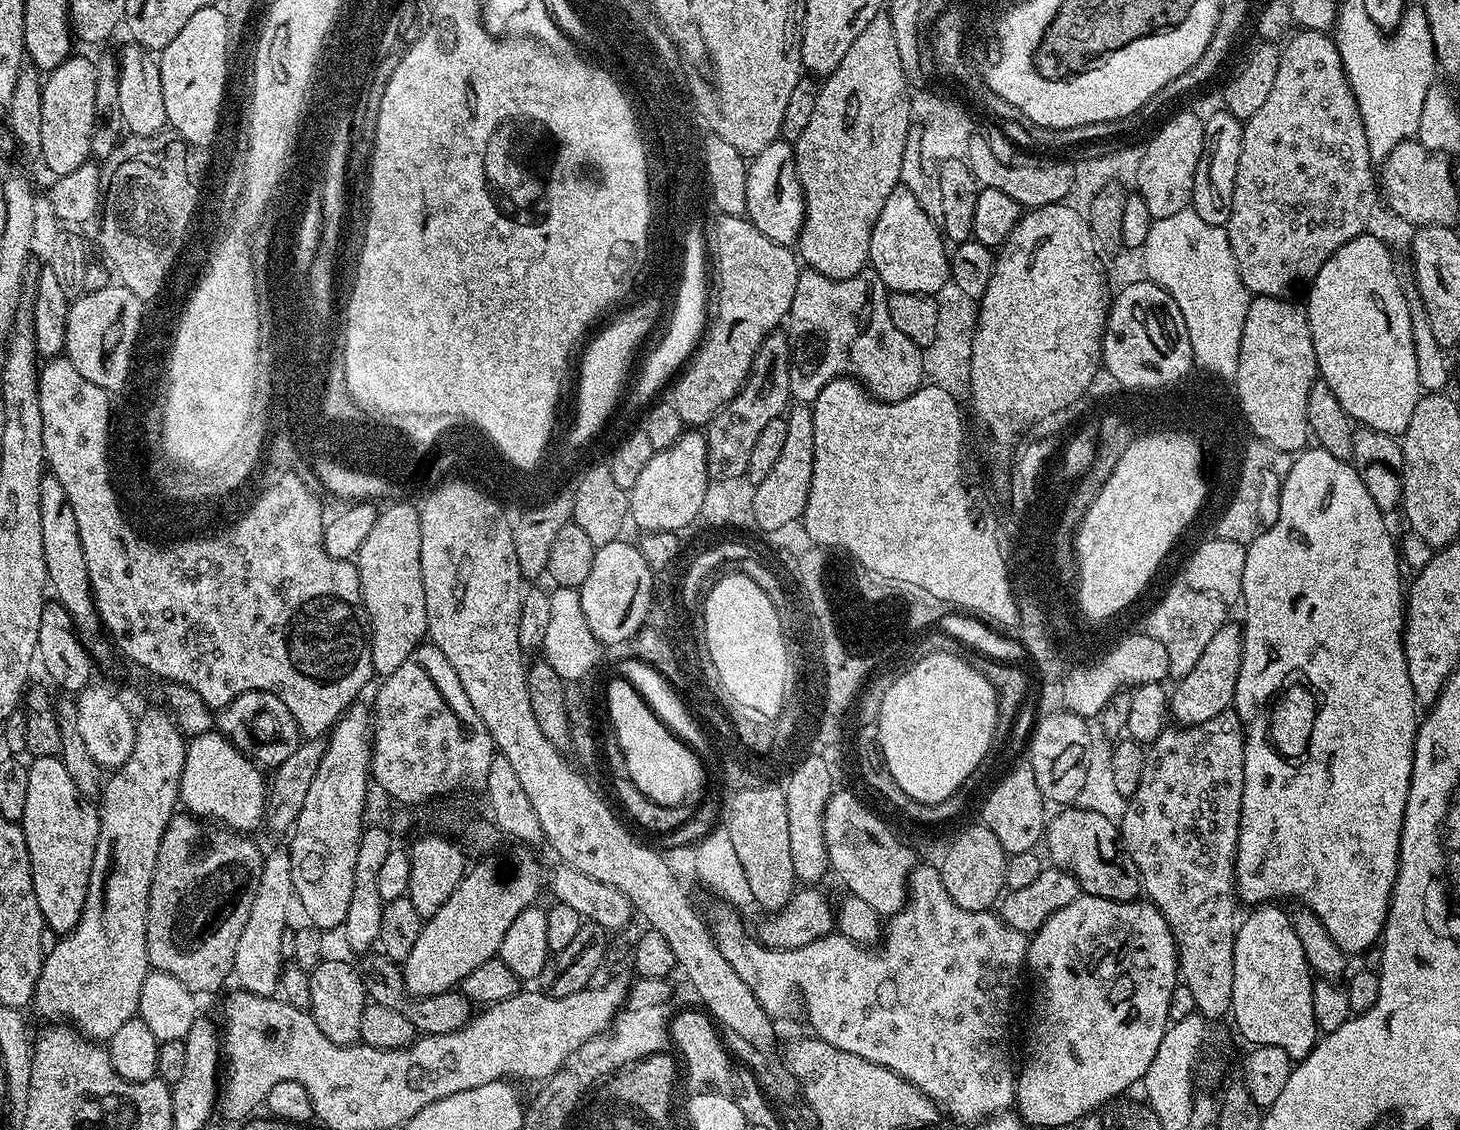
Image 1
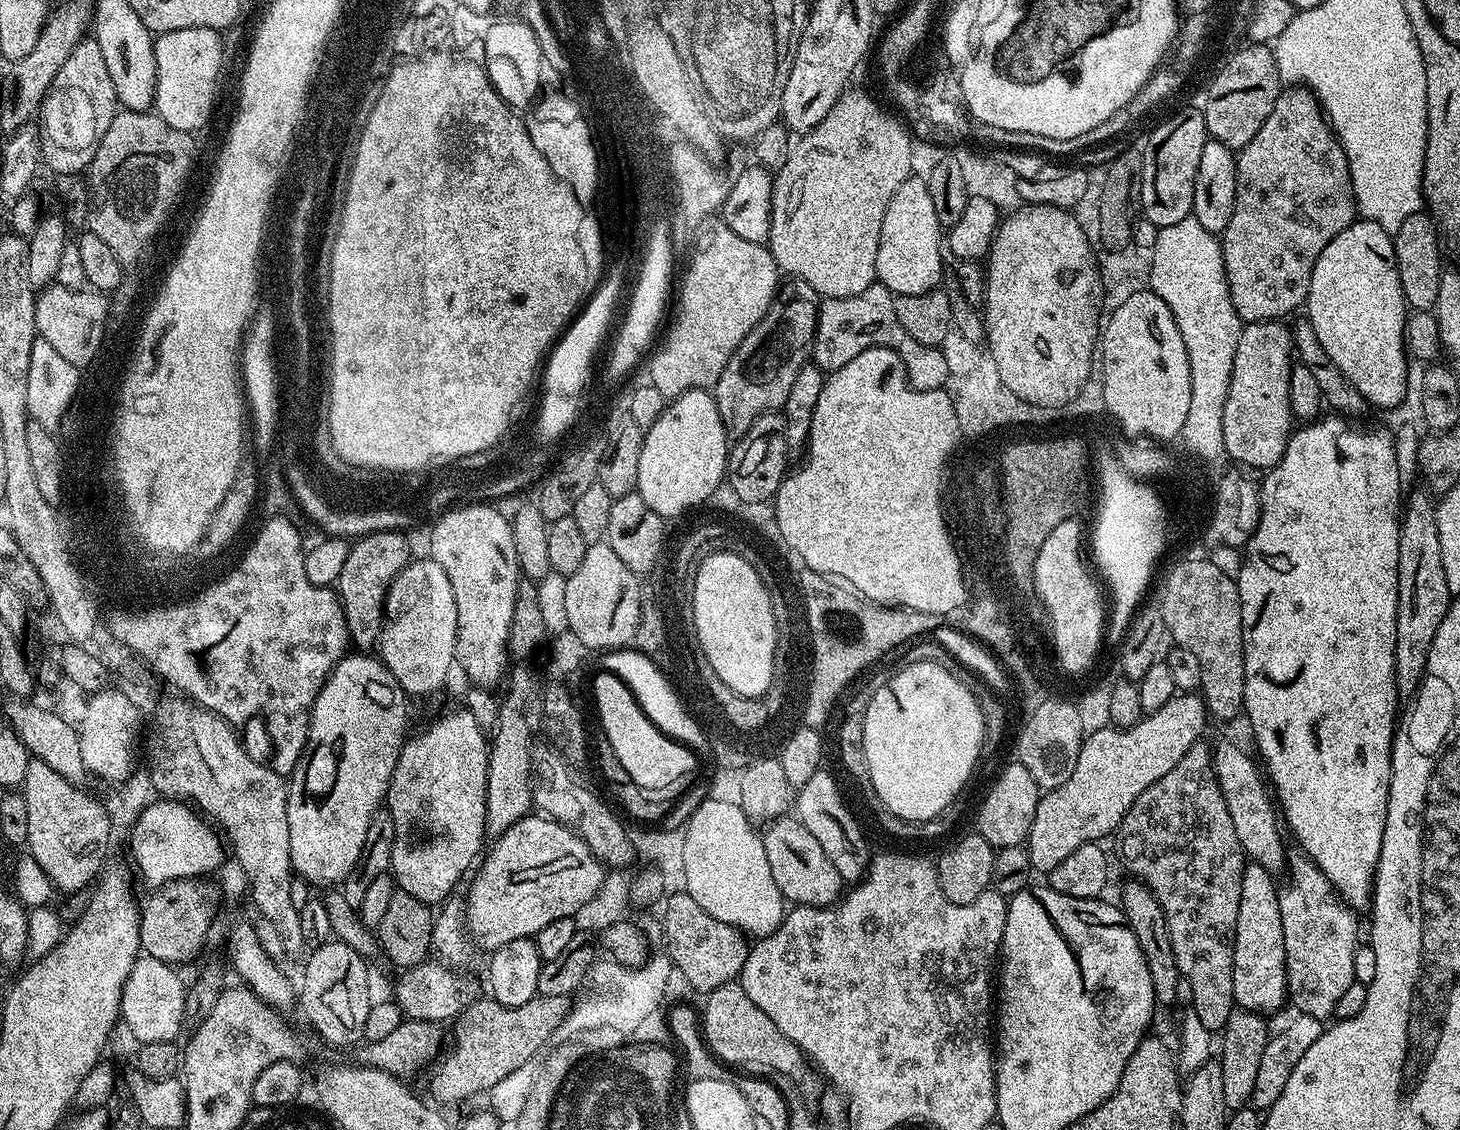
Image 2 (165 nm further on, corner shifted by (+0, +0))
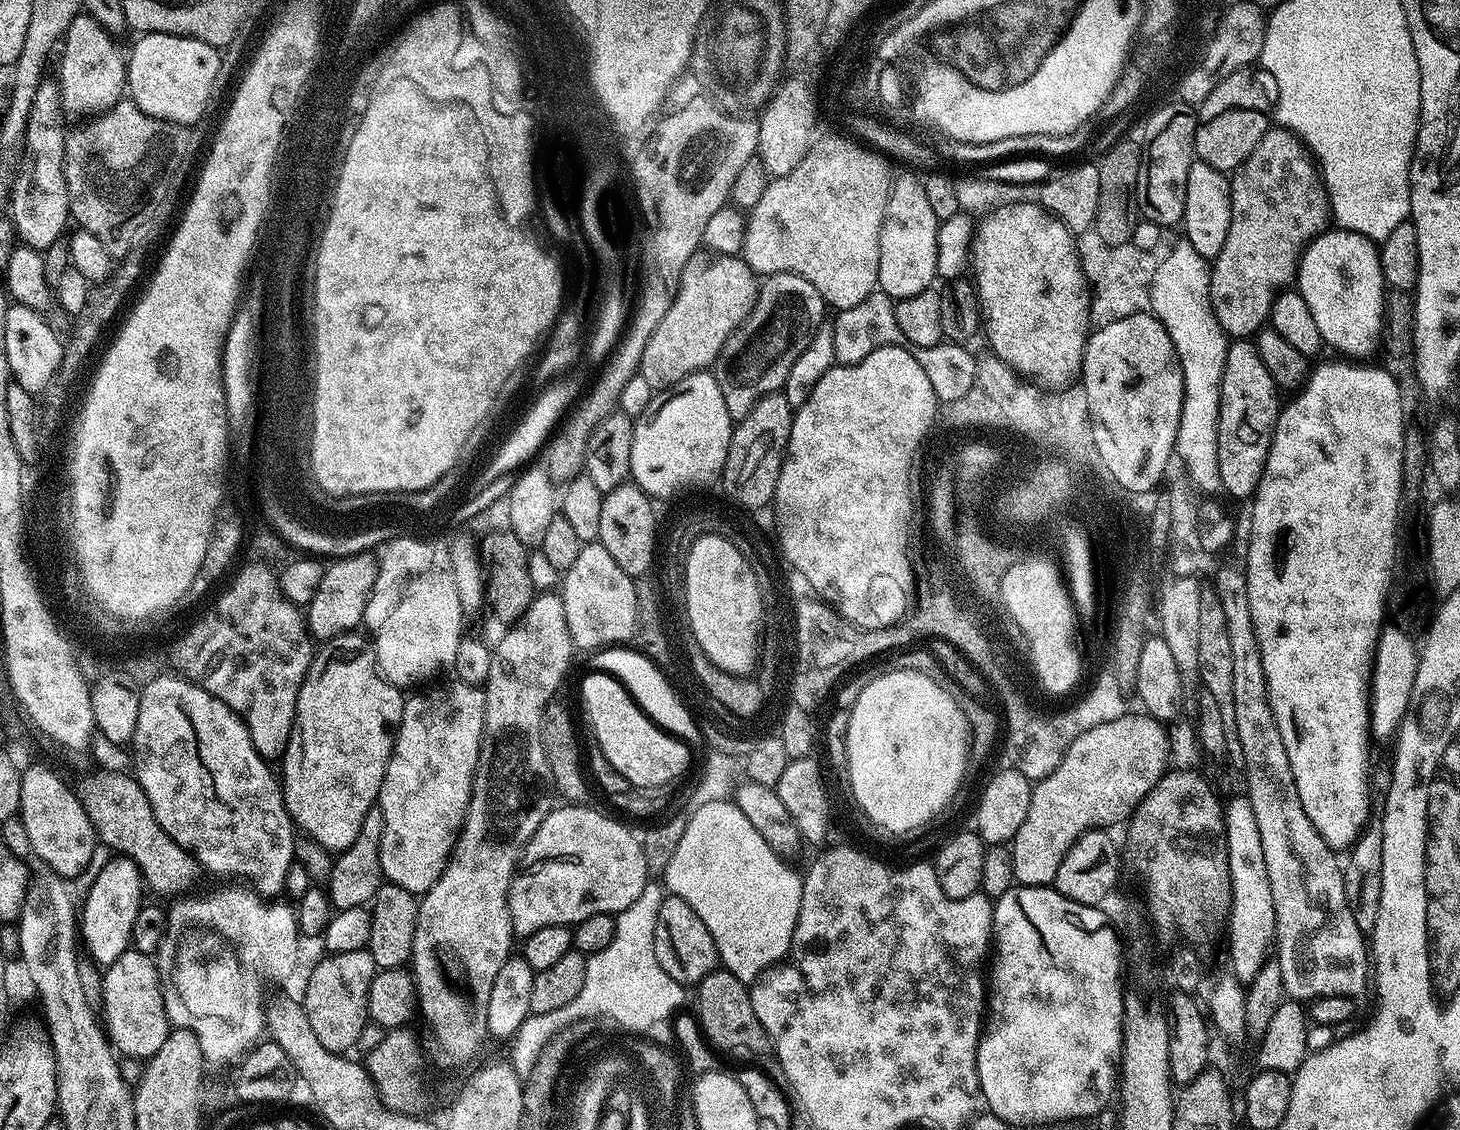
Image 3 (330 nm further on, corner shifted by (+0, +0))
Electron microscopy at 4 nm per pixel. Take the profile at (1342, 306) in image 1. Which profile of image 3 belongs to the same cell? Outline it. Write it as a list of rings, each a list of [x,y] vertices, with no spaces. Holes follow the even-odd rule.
[[[1325,230],[1312,237],[1300,254],[1300,263],[1296,269],[1295,287],[1300,297],[1310,306],[1310,314],[1314,314],[1314,323],[1318,325],[1318,334],[1322,334],[1325,345],[1330,349],[1337,348],[1344,358],[1368,358],[1372,351],[1376,352],[1382,340],[1384,330],[1384,297],[1386,285],[1380,254],[1377,245],[1357,232],[1343,230]]]

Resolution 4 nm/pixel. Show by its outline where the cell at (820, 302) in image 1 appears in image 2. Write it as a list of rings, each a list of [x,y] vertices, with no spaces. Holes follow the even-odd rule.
[[[877,282],[866,286],[862,294],[821,303],[816,314],[816,336],[812,340],[810,356],[821,372],[831,374],[846,366],[850,358],[858,358],[862,350],[889,348],[896,352],[901,330],[902,322],[898,322],[898,314],[894,314],[894,294],[885,284]]]

